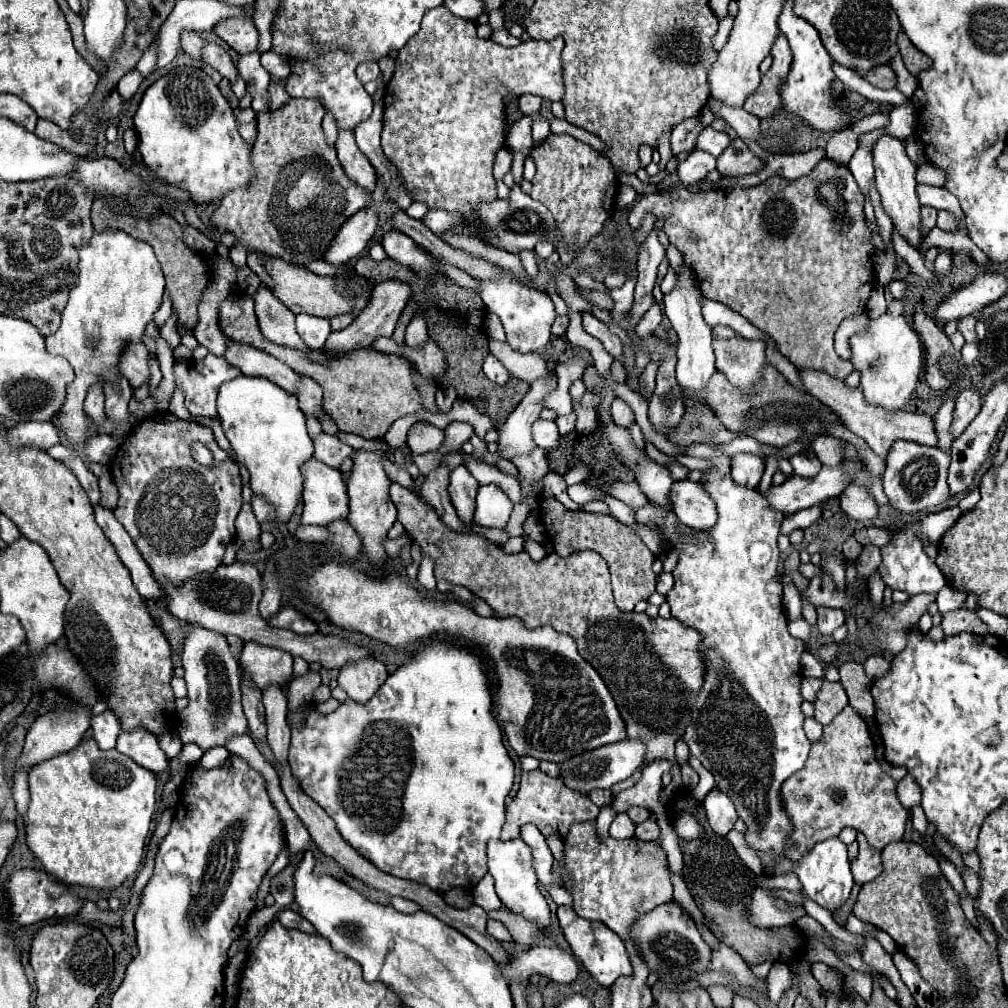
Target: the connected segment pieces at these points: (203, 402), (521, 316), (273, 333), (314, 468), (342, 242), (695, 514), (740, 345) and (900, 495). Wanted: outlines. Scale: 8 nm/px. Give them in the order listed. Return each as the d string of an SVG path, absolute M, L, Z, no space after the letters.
M208 354L200 362L174 362L176 382L182 388L186 400L184 406L192 416L216 416L216 396L220 384L238 378L242 372L228 364L222 356Z
M502 276L502 280L478 280L476 278L476 282L478 282L478 294L484 302L484 308L488 312L494 312L500 318L504 332L506 332L506 342L516 352L538 352L548 346L552 338L550 326L556 318L556 312L546 292L532 290L520 284L518 280L506 280L506 276Z
M260 284L254 302L260 332L264 334L264 338L280 346L306 352L306 344L302 344L302 338L296 332L295 315L290 314L290 310L284 308L264 284Z
M316 458L302 464L304 474L304 512L302 524L326 526L348 516L348 494L340 470L334 470Z
M372 208L358 210L354 216L350 216L350 220L346 220L346 224L342 224L324 260L330 264L346 264L348 260L364 252L376 228L378 228L378 214Z
M676 482L672 488L672 502L678 520L690 528L710 530L718 522L714 500L706 496L706 490L698 482Z
M714 338L712 346L716 352L716 368L724 372L732 384L738 384L738 388L752 390L764 368L764 342L746 338Z
M898 440L892 444L886 458L886 472L882 474L884 494L890 500L890 506L904 514L918 514L932 506L938 506L948 500L946 474L950 466L950 454L934 446L918 446L914 442Z

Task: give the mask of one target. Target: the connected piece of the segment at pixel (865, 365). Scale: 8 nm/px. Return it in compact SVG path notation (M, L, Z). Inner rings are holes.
M886 312L880 318L870 320L864 332L850 336L850 350L850 362L854 364L854 370L860 372L860 390L866 396L866 402L888 412L904 410L916 394L924 366L924 344L906 316L892 316Z

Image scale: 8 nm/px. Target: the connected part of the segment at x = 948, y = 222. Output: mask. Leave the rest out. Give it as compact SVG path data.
M940 210L940 212L938 212L938 222L936 222L936 226L942 228L942 230L948 230L948 232L958 230L956 218L954 218L950 212L946 212L946 210Z

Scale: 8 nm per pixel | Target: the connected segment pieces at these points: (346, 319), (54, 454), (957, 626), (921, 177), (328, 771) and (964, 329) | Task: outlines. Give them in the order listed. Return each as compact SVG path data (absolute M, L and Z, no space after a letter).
M340 314L340 315L334 316L329 319L331 330L332 331L342 330L346 328L347 326L349 326L350 324L352 324L354 320L355 320L355 317L352 314L351 315L350 314Z
M57 444L56 446L53 446L52 448L49 448L46 450L46 452L54 459L56 460L64 460L69 457L76 457L77 453L62 444Z
M954 610L954 612L944 614L942 628L944 628L946 636L960 634L960 632L972 632L972 634L978 634L978 636L988 636L990 634L990 628L984 622L980 622L972 614L972 610Z
M922 164L922 166L918 166L916 182L930 184L930 186L944 186L944 172L932 164Z
M434 640L422 648L418 648L406 664L402 664L394 674L388 676L388 680L382 684L382 688L366 702L358 704L354 700L346 700L328 716L320 716L316 710L310 710L304 730L292 728L292 744L288 754L288 764L294 772L294 776L300 780L302 790L320 804L328 816L336 822L338 832L342 838L358 850L366 860L370 860L374 866L378 866L382 872L388 872L396 878L414 880L418 884L424 884L436 892L448 892L452 888L466 888L474 890L474 886L482 880L482 876L488 872L486 866L486 842L490 838L498 838L504 826L504 800L514 784L514 762L508 756L508 750L502 742L502 730L494 718L492 712L492 688L488 670L482 662L482 658L468 648L454 646L442 640Z
M964 316L962 320L958 320L958 330L960 330L962 336L966 338L966 342L976 342L976 344L978 344L974 326L976 326L976 318L974 318L974 316Z

